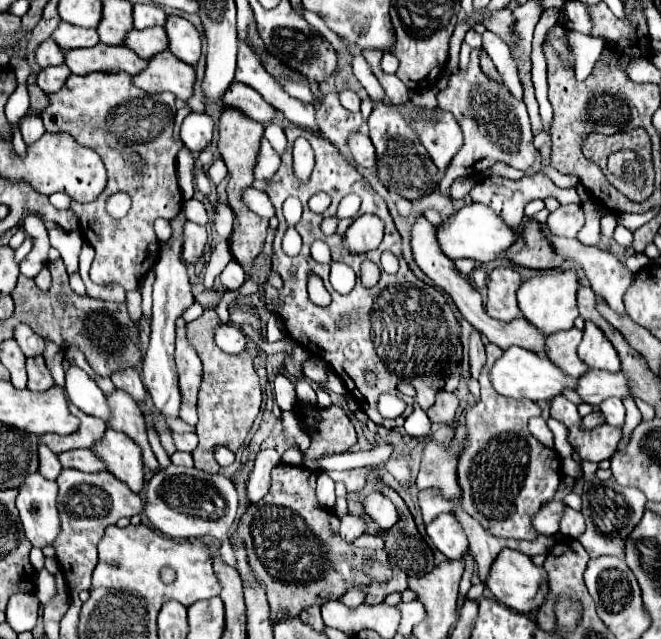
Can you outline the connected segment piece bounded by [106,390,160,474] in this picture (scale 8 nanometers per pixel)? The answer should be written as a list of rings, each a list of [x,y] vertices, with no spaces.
[[[116,390],[106,398],[108,398],[110,408],[112,408],[110,428],[128,434],[128,438],[132,438],[142,448],[142,458],[144,458],[146,470],[156,474],[160,470],[160,464],[156,462],[156,458],[150,450],[146,424],[144,424],[144,416],[142,416],[140,408],[136,406],[136,402],[124,390]]]

